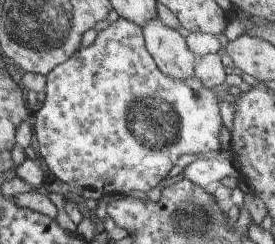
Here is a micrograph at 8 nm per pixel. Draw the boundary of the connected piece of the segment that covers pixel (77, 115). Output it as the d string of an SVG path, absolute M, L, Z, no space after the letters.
M120 17L117 22L101 30L94 43L87 47L80 47L67 61L55 66L46 77L46 98L42 108L35 114L34 124L39 154L50 172L58 180L66 182L73 191L96 188L103 195L125 194L128 196L129 194L137 194L146 197L146 192L150 192L152 188L158 186L163 179L167 178L168 172L174 168L176 161L180 160L180 156L184 156L184 154L206 154L206 152L220 149L218 135L223 124L218 105L221 101L221 96L216 95L212 89L208 90L196 76L191 79L173 79L166 76L158 68L154 58L148 52L141 26L125 18Z

